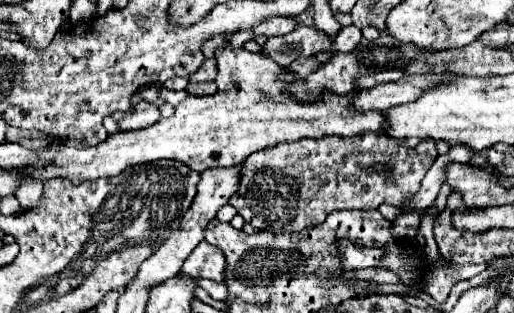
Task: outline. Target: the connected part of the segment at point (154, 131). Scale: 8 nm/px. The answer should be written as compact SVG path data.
M225 43L223 47L215 49L215 61L217 61L217 69L219 69L215 78L217 84L215 94L203 97L188 95L175 107L173 117L161 119L153 127L147 127L147 129L113 133L101 145L95 145L95 147L77 149L77 147L63 145L59 151L55 147L37 151L37 155L41 159L53 161L53 163L49 163L45 169L21 169L21 173L31 175L39 181L47 181L51 177L67 177L75 185L79 185L81 181L87 181L87 179L119 175L129 165L153 163L153 161L159 161L159 159L181 161L181 163L189 165L193 171L201 173L201 171L211 169L211 167L233 167L237 163L243 163L245 157L249 157L251 153L267 149L267 147L275 147L277 143L283 143L283 141L291 143L291 141L297 141L297 139L303 139L303 137L319 139L319 137L333 135L333 133L335 135L345 135L345 137L365 133L365 131L383 133L383 127L381 127L383 117L381 117L379 111L367 111L367 113L355 113L353 111L353 105L351 105L353 93L349 93L349 95L323 93L321 99L313 101L313 103L299 103L299 101L291 99L291 95L285 91L287 83L277 81L277 77L285 75L287 69L283 69L279 65L273 65L273 61L269 57L261 55L261 53L251 53L243 47L233 47L231 43Z

